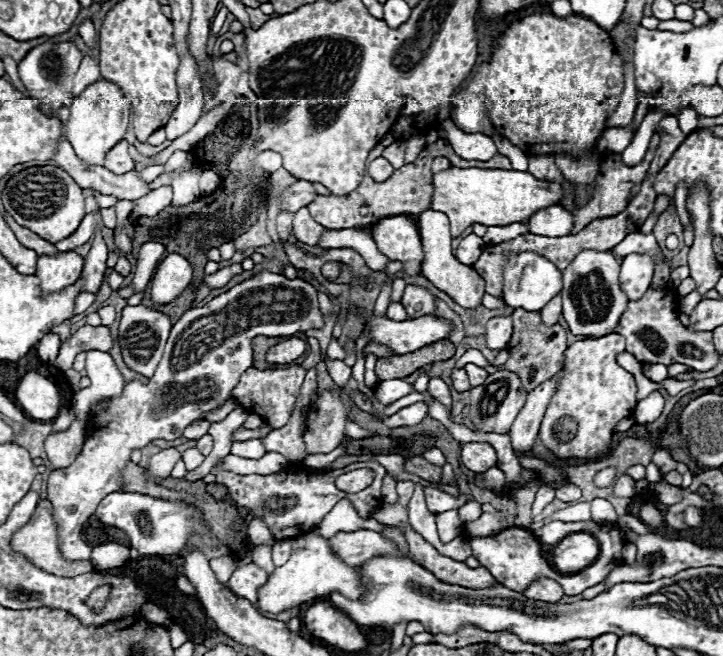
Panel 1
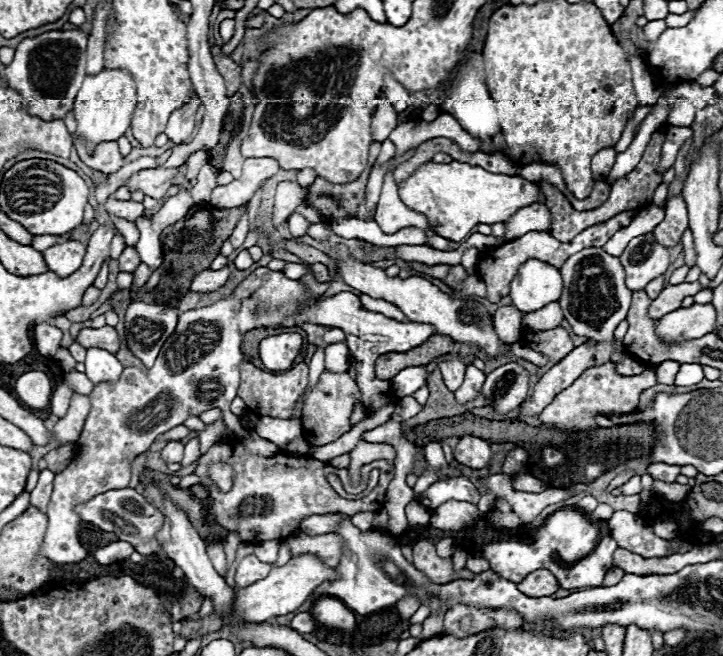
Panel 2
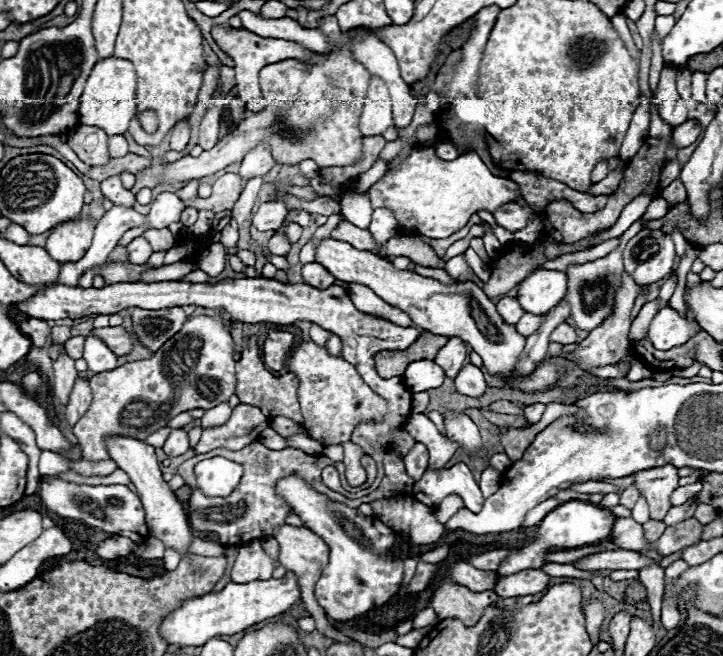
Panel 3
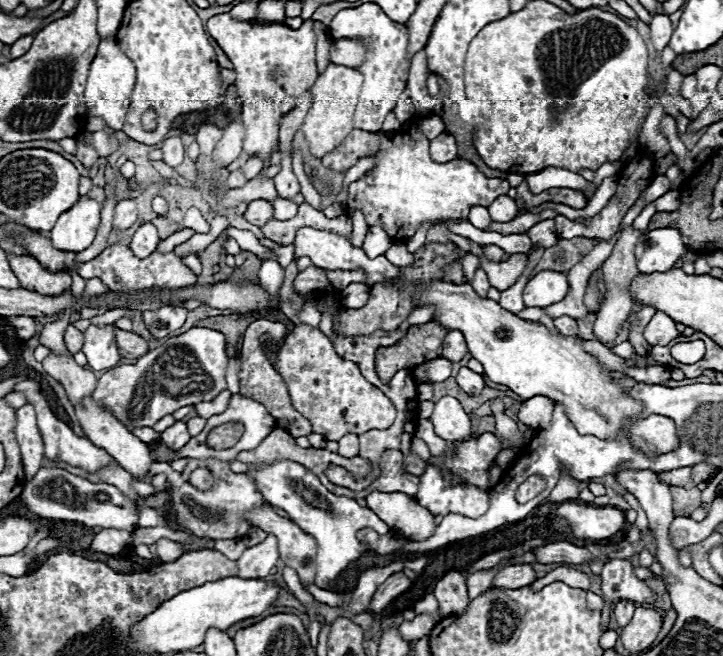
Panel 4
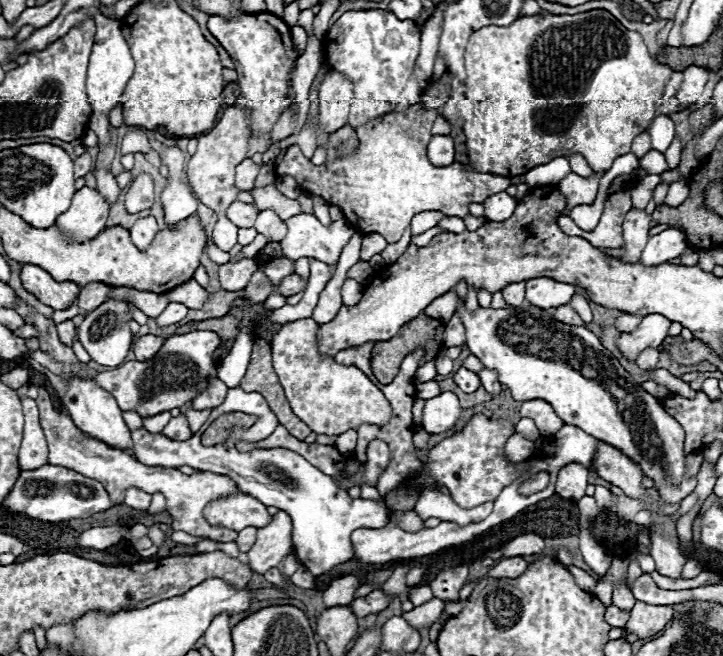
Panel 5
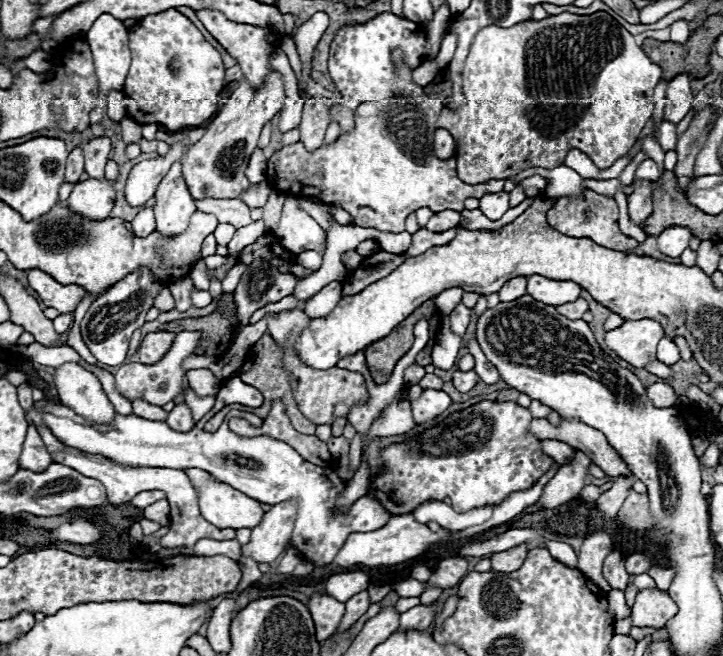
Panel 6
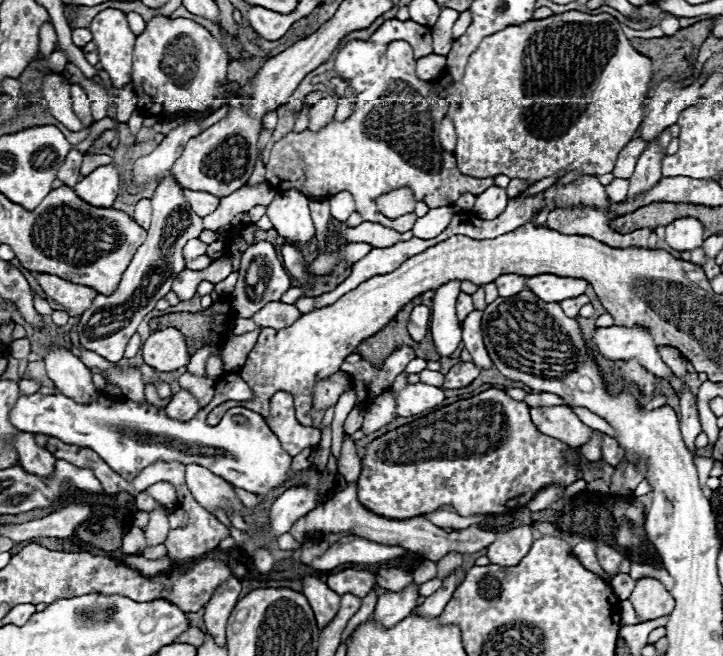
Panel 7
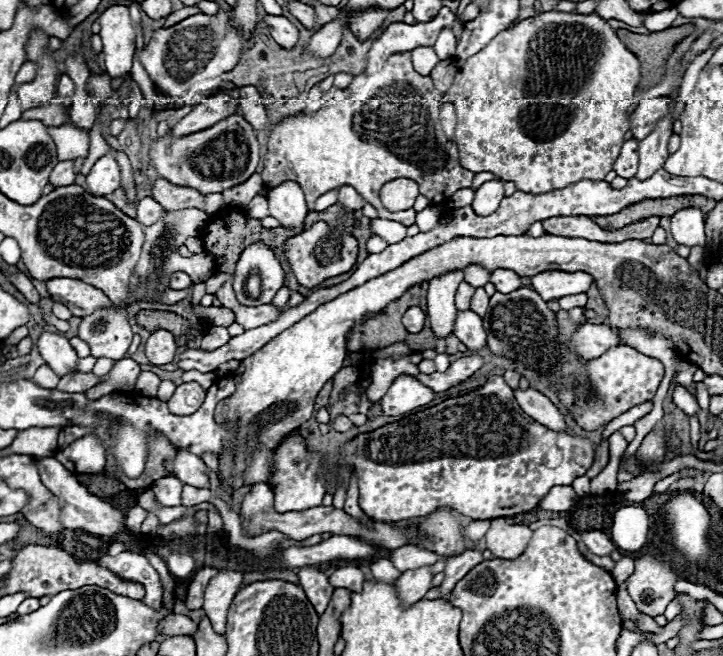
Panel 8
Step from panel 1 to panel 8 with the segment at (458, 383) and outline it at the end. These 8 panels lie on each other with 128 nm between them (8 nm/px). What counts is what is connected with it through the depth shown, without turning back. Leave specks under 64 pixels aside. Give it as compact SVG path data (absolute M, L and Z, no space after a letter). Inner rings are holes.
M460 282L458 290L456 290L456 308L458 310L468 310L470 308L470 298L474 294L474 288L468 282Z

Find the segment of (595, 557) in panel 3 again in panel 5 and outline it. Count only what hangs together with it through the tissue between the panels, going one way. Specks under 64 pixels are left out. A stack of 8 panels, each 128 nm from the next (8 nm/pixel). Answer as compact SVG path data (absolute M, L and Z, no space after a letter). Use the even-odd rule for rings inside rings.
M518 534L504 542L498 550L504 556L526 556L526 554L544 554L544 538L538 534Z

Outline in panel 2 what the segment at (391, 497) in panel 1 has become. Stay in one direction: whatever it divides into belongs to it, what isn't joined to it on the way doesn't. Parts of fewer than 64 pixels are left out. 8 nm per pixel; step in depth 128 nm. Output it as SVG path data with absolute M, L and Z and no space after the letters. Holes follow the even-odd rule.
M360 440L354 450L350 452L350 466L348 466L350 482L352 482L352 484L360 484L360 468L362 468L364 464L385 459L390 465L393 465L395 455L394 448L389 444L369 443Z

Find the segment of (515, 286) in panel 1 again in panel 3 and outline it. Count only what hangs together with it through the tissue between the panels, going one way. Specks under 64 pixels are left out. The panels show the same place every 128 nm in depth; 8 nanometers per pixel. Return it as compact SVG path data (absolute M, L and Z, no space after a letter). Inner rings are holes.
M534 270L518 288L518 302L526 312L546 314L566 296L566 272Z

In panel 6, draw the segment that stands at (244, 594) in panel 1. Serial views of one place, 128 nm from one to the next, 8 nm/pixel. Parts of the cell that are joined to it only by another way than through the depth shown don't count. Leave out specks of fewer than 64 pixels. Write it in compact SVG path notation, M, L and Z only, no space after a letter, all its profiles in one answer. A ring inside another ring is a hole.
M294 500L274 504L264 514L262 522L256 528L252 528L250 542L242 548L242 556L270 564L284 552L284 546L290 542L294 522L296 522Z

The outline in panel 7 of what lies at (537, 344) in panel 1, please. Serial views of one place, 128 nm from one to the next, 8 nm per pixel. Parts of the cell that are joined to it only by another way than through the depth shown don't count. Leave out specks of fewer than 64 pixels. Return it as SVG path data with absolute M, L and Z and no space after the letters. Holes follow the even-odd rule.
M582 294L582 296L576 296L576 298L562 300L562 302L560 302L560 306L562 306L562 310L564 310L564 314L566 314L566 316L574 318L574 316L578 316L578 310L580 310L584 304L588 304L588 302L590 302L590 300L588 300L588 296L586 296L586 294Z

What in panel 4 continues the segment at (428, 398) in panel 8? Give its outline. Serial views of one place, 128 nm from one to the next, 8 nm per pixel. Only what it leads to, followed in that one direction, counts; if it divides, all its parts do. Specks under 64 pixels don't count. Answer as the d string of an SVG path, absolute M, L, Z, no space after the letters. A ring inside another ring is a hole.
M442 396L434 404L430 422L434 424L434 432L444 440L464 440L472 436L470 418L460 402L452 396Z

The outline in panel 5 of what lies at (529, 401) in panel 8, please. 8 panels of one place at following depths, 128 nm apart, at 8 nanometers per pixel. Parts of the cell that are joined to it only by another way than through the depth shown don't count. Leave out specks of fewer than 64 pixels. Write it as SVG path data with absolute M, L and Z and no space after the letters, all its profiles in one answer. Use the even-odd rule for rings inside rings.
M512 434L506 442L506 456L510 462L522 462L534 452L534 440L524 438L522 434ZM604 442L596 444L592 468L598 472L598 476L608 480L610 484L622 488L626 496L630 498L644 496L644 488L642 488L644 474L640 466L636 466L632 460L628 460L628 456L624 456L620 450L612 448L610 444Z

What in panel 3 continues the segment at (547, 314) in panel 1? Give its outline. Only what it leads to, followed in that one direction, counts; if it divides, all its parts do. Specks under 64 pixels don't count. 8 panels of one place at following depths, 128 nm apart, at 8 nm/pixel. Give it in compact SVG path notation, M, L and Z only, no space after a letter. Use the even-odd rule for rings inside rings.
M526 312L520 320L518 320L518 324L516 324L516 328L518 328L518 332L520 334L524 334L524 336L530 336L540 324L542 324L542 320L544 320L544 316L540 314L540 316L536 316L536 314L530 314L530 312Z

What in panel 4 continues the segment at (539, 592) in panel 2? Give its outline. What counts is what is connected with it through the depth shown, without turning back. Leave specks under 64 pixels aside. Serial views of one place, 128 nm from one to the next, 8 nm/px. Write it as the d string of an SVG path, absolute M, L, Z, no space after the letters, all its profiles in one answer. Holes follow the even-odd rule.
M514 564L514 566L502 568L494 576L492 586L498 586L498 588L522 588L522 586L532 584L534 580L536 580L536 574L534 574L530 564Z

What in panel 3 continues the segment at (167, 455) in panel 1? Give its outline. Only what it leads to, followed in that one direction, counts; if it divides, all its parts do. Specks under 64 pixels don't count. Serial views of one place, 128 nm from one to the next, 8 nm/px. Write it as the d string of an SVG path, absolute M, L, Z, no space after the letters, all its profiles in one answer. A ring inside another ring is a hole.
M182 428L172 430L170 436L168 436L168 440L166 440L166 444L164 444L162 448L164 448L164 452L166 452L168 456L180 456L180 454L184 454L184 452L190 448L190 444L188 444L188 434L186 434Z

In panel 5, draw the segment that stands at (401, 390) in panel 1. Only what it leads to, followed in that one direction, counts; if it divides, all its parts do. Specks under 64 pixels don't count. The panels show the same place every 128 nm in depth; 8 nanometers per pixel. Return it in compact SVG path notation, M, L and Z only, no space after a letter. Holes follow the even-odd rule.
M444 346L440 352L438 352L438 356L436 356L436 370L438 370L438 374L442 374L442 376L446 376L446 374L450 374L452 372L452 360L448 358L448 348Z

